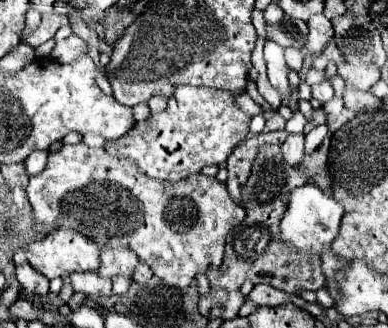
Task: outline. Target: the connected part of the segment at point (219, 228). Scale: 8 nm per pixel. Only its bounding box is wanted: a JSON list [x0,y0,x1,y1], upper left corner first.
[27,141,245,289]

